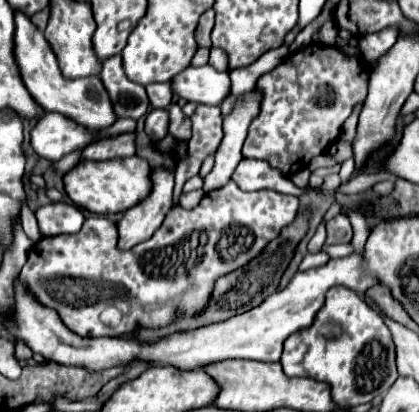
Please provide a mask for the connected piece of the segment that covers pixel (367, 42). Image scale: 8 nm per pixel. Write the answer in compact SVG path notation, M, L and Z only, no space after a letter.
M384 28L376 34L366 34L358 38L358 48L362 50L362 58L366 62L376 62L382 52L388 52L390 46L394 46L394 40L398 40L396 28Z

